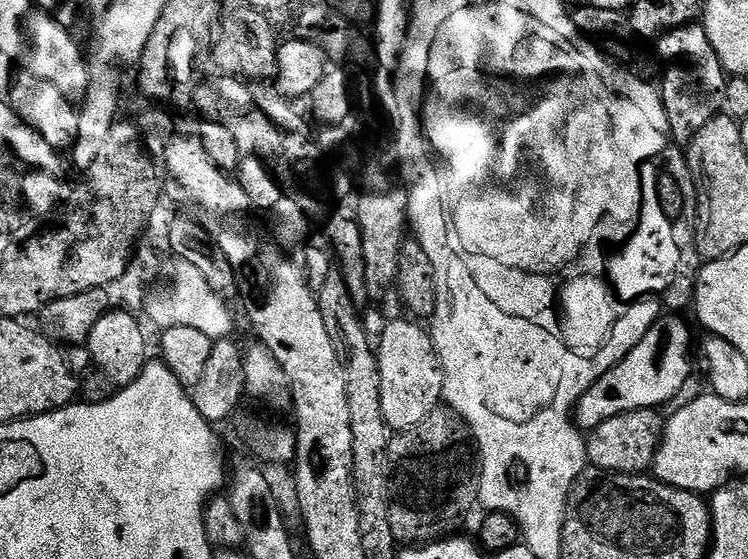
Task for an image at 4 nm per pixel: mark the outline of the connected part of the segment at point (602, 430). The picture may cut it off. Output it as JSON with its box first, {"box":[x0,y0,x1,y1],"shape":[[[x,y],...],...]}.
{"box":[587,408,665,475],"shape":[[[639,408],[615,415],[594,428],[587,437],[588,461],[606,474],[639,475],[651,469],[664,436],[665,417],[655,408]]]}

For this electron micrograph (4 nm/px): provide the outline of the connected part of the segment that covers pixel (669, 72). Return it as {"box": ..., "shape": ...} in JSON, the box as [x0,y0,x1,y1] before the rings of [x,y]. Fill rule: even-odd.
{"box":[655,22,726,146],"shape":[[[693,22],[690,24],[683,24],[677,28],[672,28],[663,36],[659,37],[655,41],[656,48],[660,51],[660,56],[664,59],[664,88],[662,84],[662,95],[664,97],[664,116],[666,117],[666,123],[671,139],[676,140],[681,146],[687,146],[691,144],[692,139],[698,134],[698,130],[702,130],[702,126],[706,126],[706,122],[710,122],[710,118],[721,115],[724,107],[724,86],[726,83],[726,73],[723,66],[718,62],[718,54],[714,54],[714,46],[710,46],[710,38],[706,38],[706,30],[699,23]]]}

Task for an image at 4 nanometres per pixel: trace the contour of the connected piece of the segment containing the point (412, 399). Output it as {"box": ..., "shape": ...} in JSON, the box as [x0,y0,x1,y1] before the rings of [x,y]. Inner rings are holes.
{"box":[375,319,444,433],"shape":[[[403,319],[390,321],[380,332],[380,344],[378,340],[375,345],[376,361],[382,382],[382,418],[386,418],[388,427],[393,433],[405,432],[410,430],[410,426],[418,426],[418,422],[422,422],[422,418],[426,418],[434,409],[441,407],[444,400],[444,374],[429,329],[415,319]]]}

